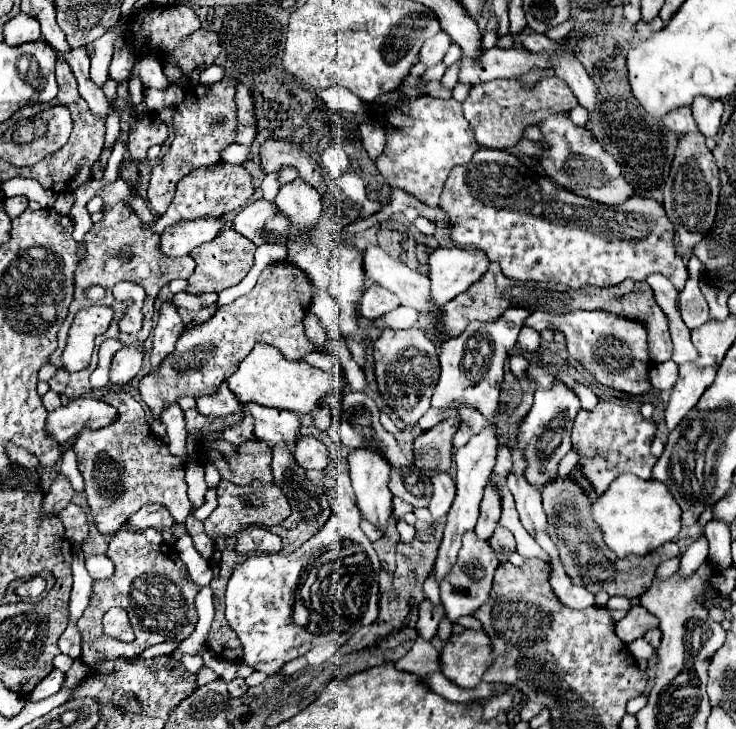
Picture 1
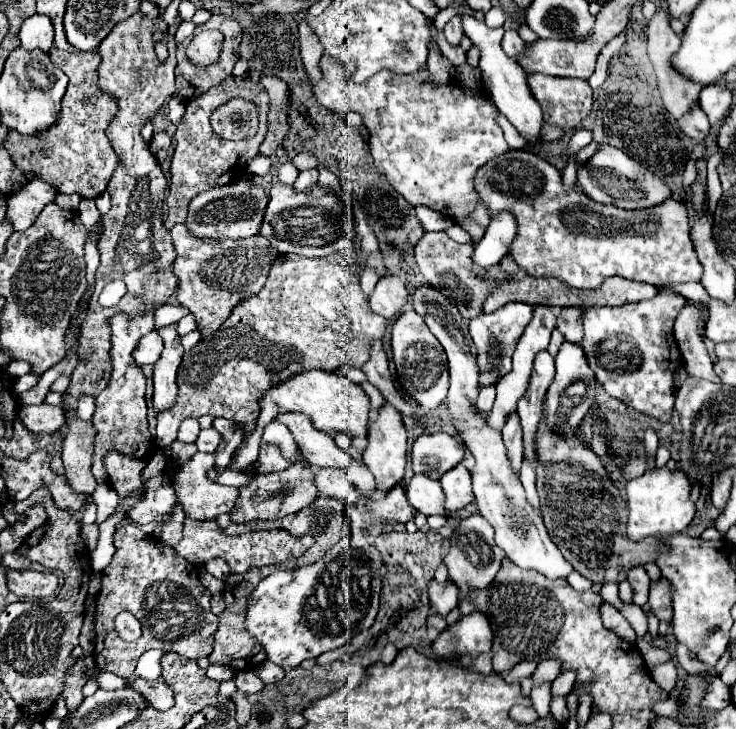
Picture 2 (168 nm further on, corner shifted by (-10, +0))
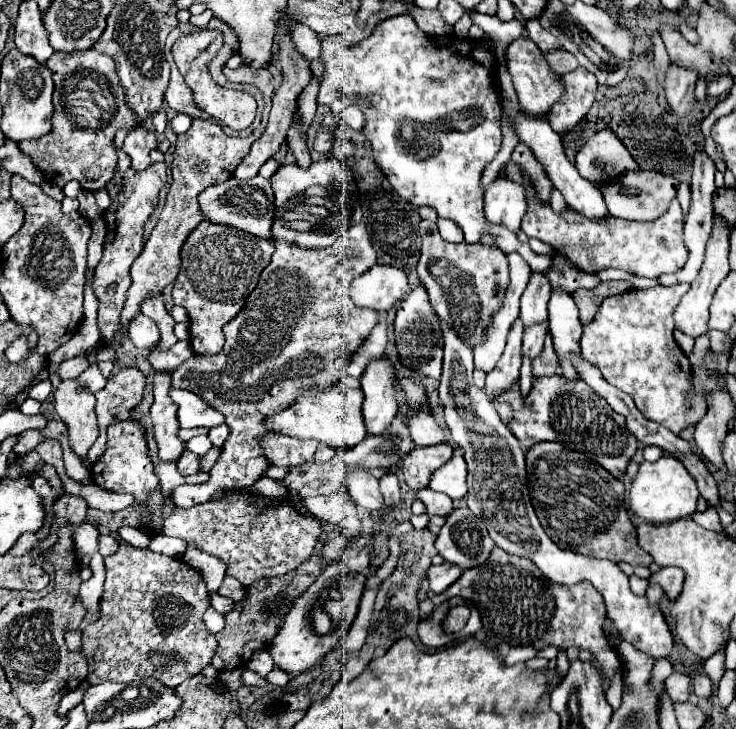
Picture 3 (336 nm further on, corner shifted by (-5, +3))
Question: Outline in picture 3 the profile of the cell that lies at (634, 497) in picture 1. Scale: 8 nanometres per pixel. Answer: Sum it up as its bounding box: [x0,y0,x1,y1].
[631,455,699,523]

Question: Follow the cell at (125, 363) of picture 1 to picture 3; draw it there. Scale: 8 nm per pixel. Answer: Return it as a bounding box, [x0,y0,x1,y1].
[129,313,159,349]

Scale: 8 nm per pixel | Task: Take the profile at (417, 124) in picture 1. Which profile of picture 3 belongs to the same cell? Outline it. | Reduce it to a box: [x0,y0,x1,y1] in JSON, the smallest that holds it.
[317,15,551,273]

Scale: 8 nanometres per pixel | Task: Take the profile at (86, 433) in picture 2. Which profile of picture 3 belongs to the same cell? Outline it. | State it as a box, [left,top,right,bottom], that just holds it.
[55,379,97,457]

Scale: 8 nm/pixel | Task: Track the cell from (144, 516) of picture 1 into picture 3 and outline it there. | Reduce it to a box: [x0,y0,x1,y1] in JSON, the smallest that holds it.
[91,419,159,505]

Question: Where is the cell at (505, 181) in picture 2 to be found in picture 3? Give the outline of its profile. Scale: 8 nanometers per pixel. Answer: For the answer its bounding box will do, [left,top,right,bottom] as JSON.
[505,165,687,277]

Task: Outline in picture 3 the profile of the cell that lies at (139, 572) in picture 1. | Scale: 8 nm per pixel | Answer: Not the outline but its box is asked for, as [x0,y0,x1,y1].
[81,543,217,687]

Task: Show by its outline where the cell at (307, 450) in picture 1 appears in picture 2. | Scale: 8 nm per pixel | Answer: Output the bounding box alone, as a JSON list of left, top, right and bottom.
[316,468,358,506]

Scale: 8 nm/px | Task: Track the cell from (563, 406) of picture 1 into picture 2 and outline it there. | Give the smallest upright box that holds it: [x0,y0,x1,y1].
[546,342,594,438]

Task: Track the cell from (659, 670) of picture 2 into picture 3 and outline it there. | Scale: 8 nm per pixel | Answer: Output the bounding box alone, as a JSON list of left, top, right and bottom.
[665,673,691,703]

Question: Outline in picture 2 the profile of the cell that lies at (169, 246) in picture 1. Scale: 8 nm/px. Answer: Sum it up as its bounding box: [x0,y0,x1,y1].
[186,180,268,240]

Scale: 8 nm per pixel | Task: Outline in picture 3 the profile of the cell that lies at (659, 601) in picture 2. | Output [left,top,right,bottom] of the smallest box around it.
[649,567,685,601]

